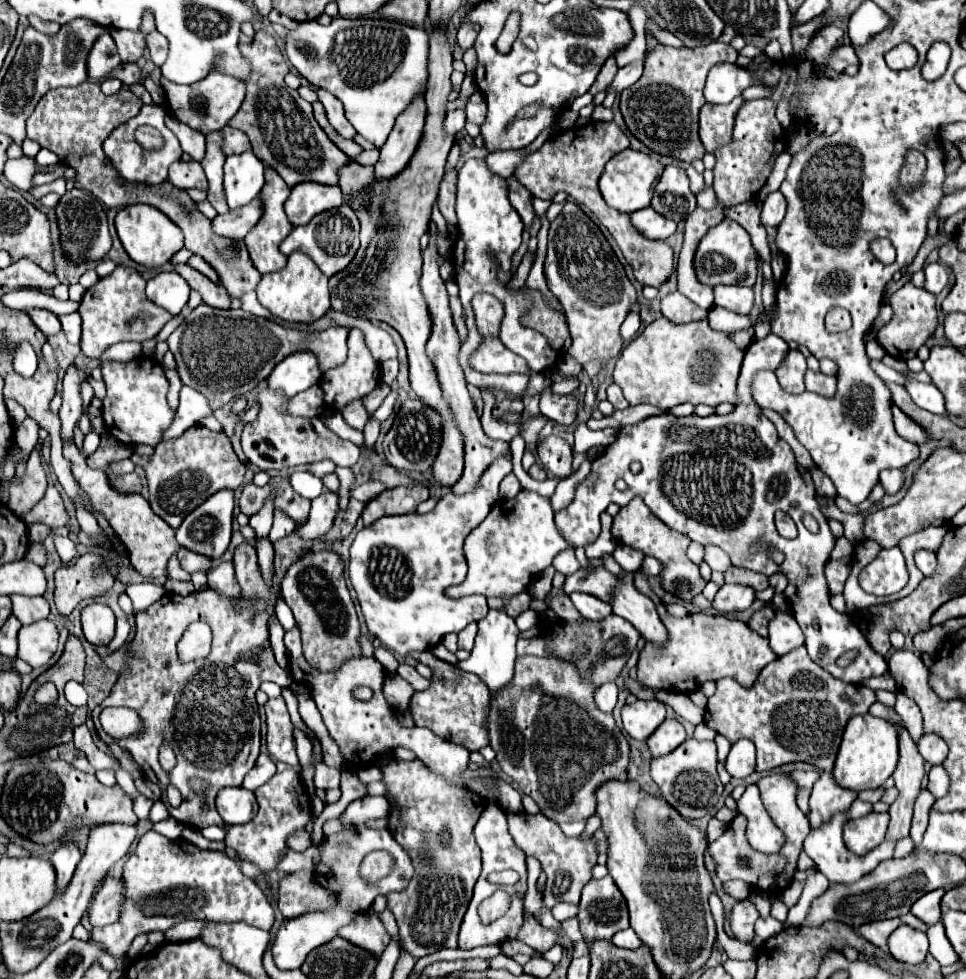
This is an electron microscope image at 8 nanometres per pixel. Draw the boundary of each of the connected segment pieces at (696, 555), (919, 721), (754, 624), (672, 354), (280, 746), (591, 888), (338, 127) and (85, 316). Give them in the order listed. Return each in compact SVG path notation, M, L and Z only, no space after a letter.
M691 542L687 549L687 556L696 565L704 562L704 546L699 543Z
M897 693L895 711L899 713L899 717L903 719L903 723L907 725L909 735L917 743L923 737L923 717L921 717L921 711L919 711L917 703L913 699L909 699L907 695L903 695L903 693Z
M765 605L763 609L759 609L759 611L753 613L753 617L747 621L747 625L749 625L753 631L757 631L761 637L767 637L767 623L771 621L773 615L775 615L773 607L771 607L771 605Z
M659 317L621 351L613 377L623 389L629 405L649 403L659 409L671 409L681 403L705 403L717 407L727 401L737 405L741 361L743 349L737 349L727 333L711 329L705 319L673 325L665 317Z
M283 697L269 699L265 705L267 713L267 749L271 757L283 761L291 767L297 767L297 751L295 751L295 737L293 737L293 723L289 719L289 711Z
M609 875L585 885L577 917L583 935L593 939L611 939L617 931L629 927L625 897Z
M317 89L317 95L319 95L319 101L323 103L323 107L327 111L327 119L335 127L335 131L339 131L343 137L351 139L355 135L355 129L343 113L343 103L335 95L331 95L329 91L323 91L323 89Z
M121 265L111 275L99 279L99 283L95 287L85 291L85 295L81 299L81 305L79 305L79 315L83 319L83 325L81 325L81 351L89 359L99 359L107 347L111 347L115 343L121 343L121 341L139 341L139 343L143 343L147 339L153 339L163 329L163 325L173 317L165 309L161 309L155 303L147 301L147 297L145 297L145 279L135 269L121 267Z

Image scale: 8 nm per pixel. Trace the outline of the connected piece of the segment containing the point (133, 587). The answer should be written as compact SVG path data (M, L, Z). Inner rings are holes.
M151 582L131 584L128 586L126 593L130 597L133 605L133 613L141 613L150 605L159 601L159 597L165 595L165 589Z

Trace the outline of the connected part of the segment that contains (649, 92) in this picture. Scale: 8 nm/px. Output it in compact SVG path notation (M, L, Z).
M709 43L695 49L689 47L667 47L655 45L645 55L645 69L641 79L621 93L621 113L627 129L651 151L659 155L671 155L679 161L691 163L693 159L703 159L705 149L697 133L699 109L703 101L703 85L707 71L717 63L735 63L737 51L725 43Z

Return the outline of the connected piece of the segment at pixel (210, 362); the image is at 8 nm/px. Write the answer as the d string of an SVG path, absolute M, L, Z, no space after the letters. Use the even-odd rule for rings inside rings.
M201 303L167 337L167 345L175 355L181 381L203 393L215 411L221 405L251 391L257 383L269 377L277 363L295 351L315 353L321 373L341 365L347 359L347 333L349 329L327 329L315 333L285 329L243 309L223 311Z

